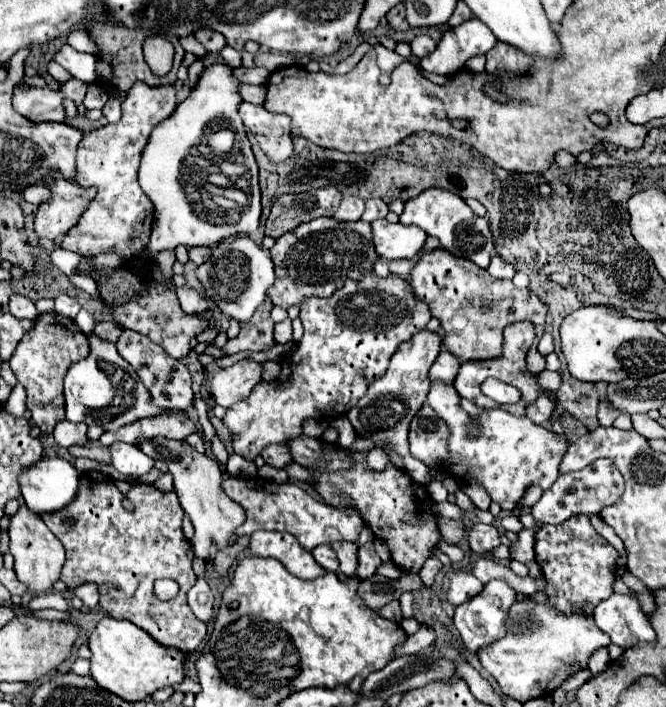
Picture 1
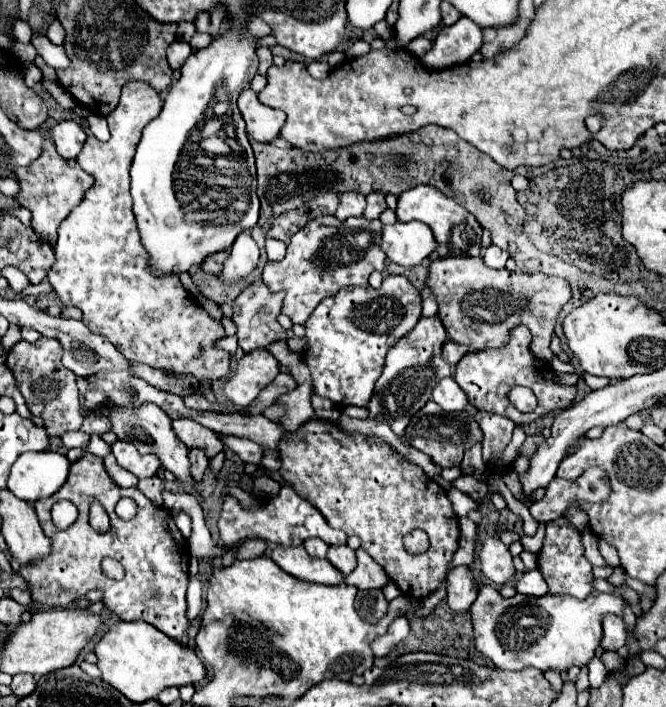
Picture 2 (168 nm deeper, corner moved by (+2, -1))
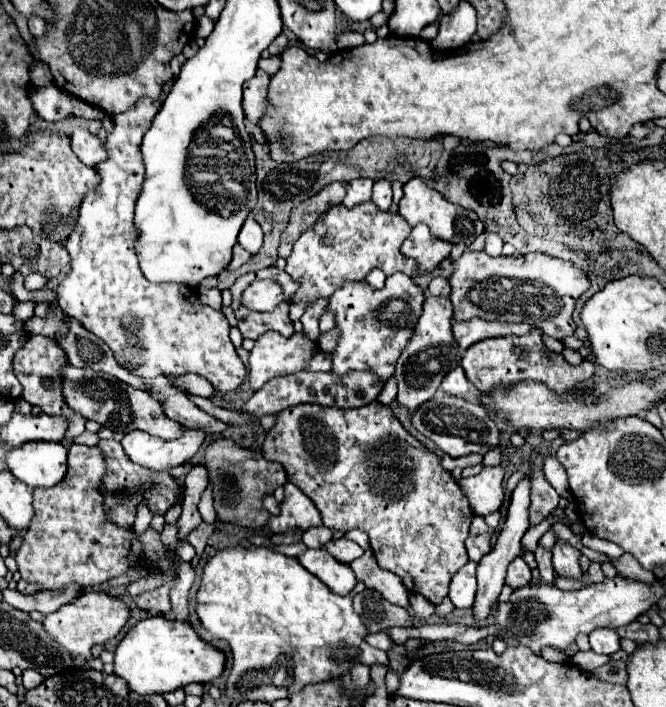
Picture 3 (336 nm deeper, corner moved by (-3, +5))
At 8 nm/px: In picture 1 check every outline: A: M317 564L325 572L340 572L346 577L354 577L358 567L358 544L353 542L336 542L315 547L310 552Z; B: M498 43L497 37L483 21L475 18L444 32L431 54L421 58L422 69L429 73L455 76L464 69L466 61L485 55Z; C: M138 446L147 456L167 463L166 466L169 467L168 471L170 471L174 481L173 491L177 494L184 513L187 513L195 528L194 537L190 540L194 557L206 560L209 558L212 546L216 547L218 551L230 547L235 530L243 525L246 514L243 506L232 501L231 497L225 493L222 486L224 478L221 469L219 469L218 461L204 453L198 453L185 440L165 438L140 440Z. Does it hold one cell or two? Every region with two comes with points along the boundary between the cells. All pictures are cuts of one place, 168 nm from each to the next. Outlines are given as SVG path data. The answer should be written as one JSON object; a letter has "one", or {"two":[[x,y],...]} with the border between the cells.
{"A":{"two":[[330,544],[336,554],[340,569]]},"B":"one","C":"one"}

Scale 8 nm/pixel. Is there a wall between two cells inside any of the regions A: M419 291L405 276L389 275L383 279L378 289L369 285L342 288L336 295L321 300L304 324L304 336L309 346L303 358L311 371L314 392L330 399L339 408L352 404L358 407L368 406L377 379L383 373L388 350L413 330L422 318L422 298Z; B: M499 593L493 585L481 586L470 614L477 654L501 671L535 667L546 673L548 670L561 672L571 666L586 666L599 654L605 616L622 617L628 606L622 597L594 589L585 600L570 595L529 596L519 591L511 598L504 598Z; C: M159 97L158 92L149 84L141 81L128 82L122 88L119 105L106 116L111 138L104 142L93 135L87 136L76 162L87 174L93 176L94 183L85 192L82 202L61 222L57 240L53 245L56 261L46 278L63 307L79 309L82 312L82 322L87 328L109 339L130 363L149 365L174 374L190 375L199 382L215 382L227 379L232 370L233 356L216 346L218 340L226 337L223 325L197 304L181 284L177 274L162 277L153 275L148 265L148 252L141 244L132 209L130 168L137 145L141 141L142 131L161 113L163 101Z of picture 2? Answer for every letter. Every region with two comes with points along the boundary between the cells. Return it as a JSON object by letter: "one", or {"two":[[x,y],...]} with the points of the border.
{"A":"one","B":"one","C":"one"}

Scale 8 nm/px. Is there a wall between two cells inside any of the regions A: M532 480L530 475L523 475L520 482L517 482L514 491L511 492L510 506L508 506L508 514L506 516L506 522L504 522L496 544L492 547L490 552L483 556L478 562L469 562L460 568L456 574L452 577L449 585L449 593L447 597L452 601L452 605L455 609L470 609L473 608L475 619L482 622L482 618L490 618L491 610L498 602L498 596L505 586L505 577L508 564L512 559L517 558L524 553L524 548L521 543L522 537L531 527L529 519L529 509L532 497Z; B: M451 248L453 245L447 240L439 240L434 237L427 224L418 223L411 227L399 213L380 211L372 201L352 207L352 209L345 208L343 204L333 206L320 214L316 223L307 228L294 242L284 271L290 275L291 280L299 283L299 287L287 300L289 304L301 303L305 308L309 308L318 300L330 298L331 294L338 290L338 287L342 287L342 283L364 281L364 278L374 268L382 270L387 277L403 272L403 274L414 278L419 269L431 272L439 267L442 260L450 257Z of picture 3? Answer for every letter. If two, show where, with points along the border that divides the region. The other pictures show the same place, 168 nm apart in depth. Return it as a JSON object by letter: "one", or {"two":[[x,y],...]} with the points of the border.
{"A":{"two":[[477,562],[475,569],[476,593],[472,607]]},"B":{"two":[[411,227],[399,249],[405,255],[411,257],[419,268]]}}

